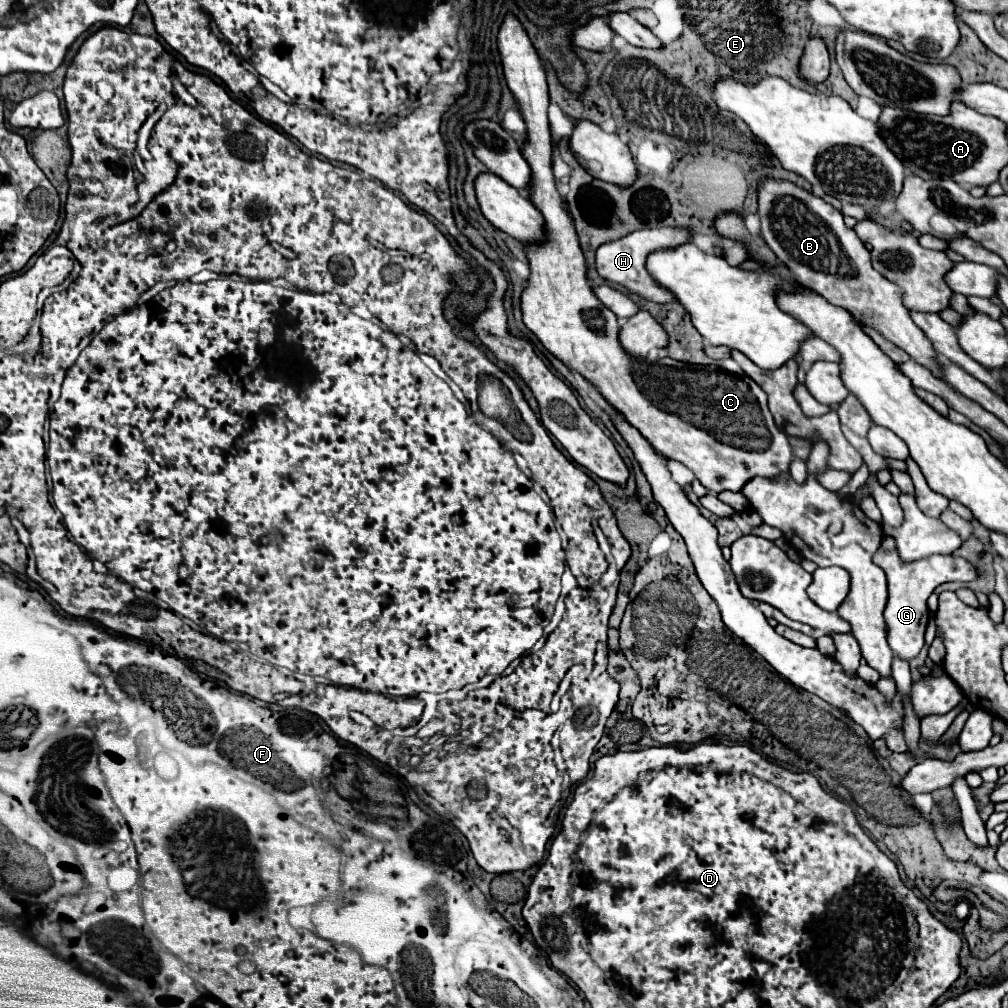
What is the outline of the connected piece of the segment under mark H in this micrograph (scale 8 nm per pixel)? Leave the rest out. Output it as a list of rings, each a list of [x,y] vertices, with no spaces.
[[[680,228],[636,230],[624,238],[604,242],[596,250],[596,270],[604,280],[620,284],[628,292],[634,292],[634,294],[638,294],[650,302],[668,302],[668,300],[674,300],[674,296],[666,288],[660,288],[660,284],[654,284],[652,276],[648,276],[648,272],[644,268],[644,260],[648,256],[648,252],[654,252],[656,248],[674,248],[676,244],[684,244],[684,242],[686,242],[686,236],[684,236],[684,230],[680,230]]]

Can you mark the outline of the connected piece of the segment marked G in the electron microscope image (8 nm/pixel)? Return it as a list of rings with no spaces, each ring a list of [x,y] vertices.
[[[878,550],[874,554],[874,562],[886,572],[888,576],[888,604],[884,610],[884,620],[886,620],[886,636],[888,636],[888,646],[892,652],[910,662],[916,658],[924,646],[924,630],[930,619],[930,611],[927,606],[928,596],[934,592],[936,586],[944,582],[970,582],[974,580],[980,572],[966,562],[964,558],[954,558],[954,556],[928,556],[924,560],[916,560],[912,564],[904,564],[898,558],[898,552],[884,552]]]

